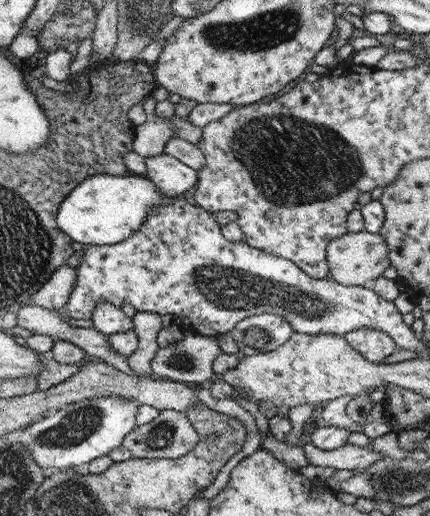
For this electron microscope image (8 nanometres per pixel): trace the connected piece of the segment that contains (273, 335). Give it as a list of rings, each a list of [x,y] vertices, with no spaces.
[[[271,313],[247,317],[230,332],[231,339],[244,355],[273,351],[293,333],[290,324]]]

